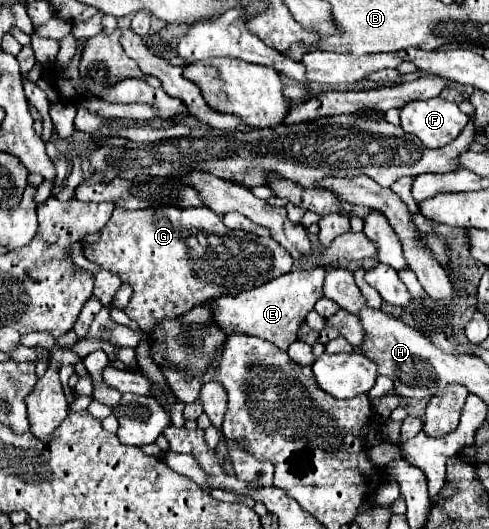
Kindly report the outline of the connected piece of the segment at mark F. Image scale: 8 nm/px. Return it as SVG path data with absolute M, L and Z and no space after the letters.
M444 98L408 102L400 108L400 118L404 132L416 134L430 148L446 146L468 124L468 116L460 112L458 104Z

